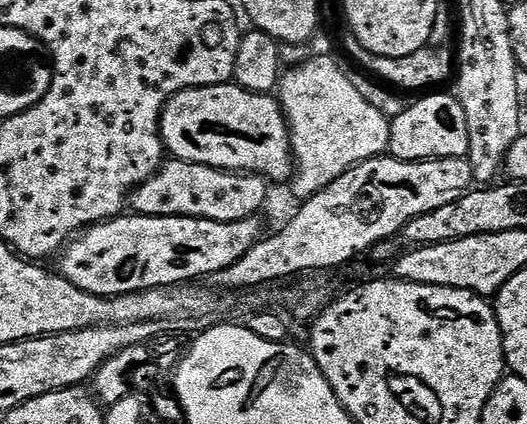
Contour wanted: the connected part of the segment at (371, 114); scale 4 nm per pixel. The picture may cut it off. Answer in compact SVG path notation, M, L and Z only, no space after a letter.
M314 54L281 76L279 102L289 124L295 170L291 180L298 200L304 201L327 189L355 165L384 156L389 150L390 120L351 85L349 71L329 55Z

